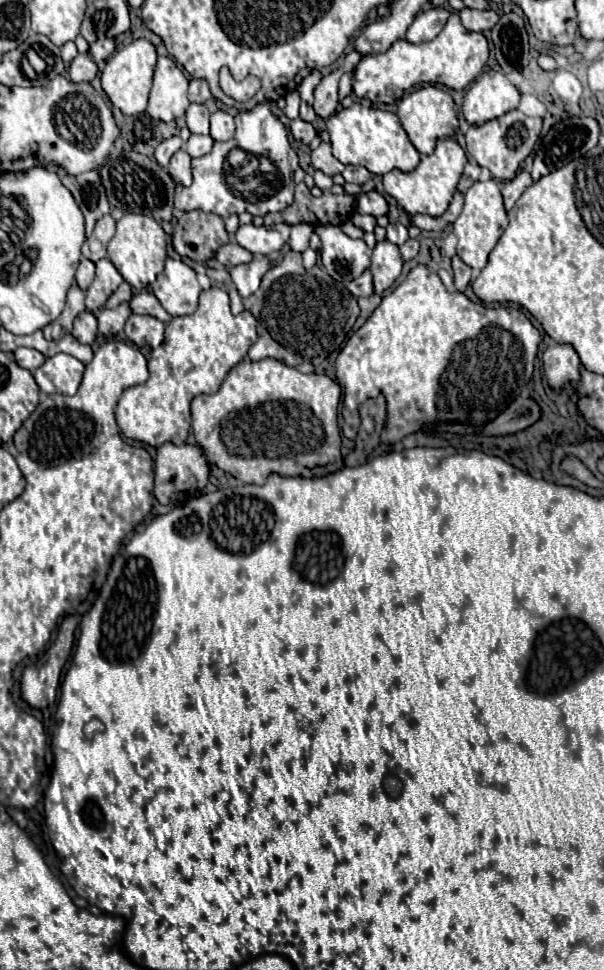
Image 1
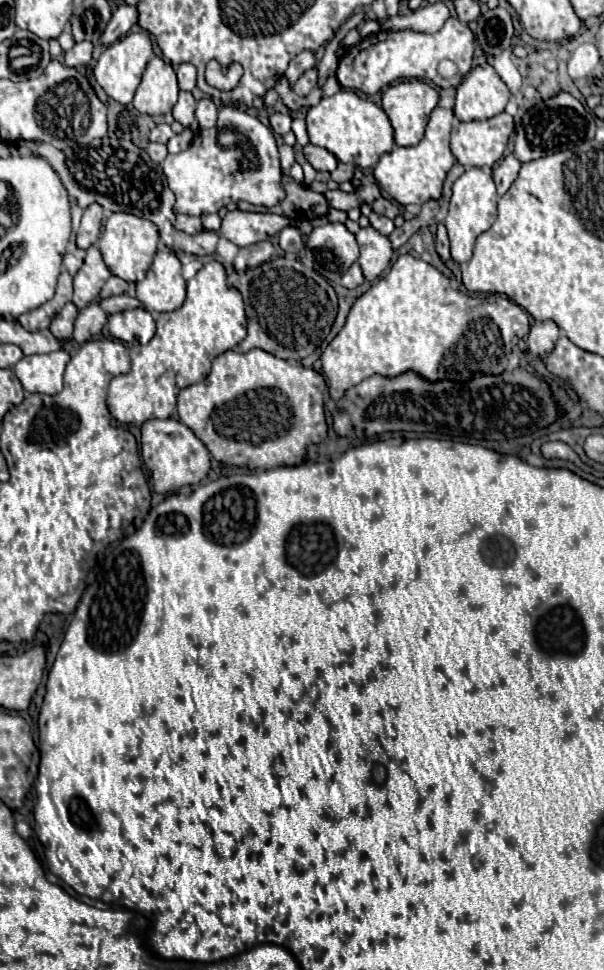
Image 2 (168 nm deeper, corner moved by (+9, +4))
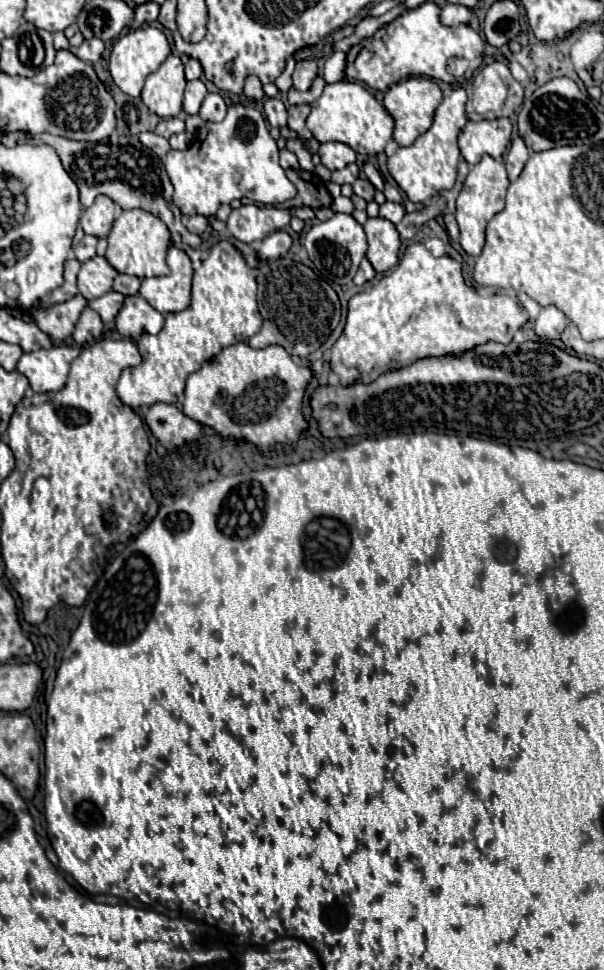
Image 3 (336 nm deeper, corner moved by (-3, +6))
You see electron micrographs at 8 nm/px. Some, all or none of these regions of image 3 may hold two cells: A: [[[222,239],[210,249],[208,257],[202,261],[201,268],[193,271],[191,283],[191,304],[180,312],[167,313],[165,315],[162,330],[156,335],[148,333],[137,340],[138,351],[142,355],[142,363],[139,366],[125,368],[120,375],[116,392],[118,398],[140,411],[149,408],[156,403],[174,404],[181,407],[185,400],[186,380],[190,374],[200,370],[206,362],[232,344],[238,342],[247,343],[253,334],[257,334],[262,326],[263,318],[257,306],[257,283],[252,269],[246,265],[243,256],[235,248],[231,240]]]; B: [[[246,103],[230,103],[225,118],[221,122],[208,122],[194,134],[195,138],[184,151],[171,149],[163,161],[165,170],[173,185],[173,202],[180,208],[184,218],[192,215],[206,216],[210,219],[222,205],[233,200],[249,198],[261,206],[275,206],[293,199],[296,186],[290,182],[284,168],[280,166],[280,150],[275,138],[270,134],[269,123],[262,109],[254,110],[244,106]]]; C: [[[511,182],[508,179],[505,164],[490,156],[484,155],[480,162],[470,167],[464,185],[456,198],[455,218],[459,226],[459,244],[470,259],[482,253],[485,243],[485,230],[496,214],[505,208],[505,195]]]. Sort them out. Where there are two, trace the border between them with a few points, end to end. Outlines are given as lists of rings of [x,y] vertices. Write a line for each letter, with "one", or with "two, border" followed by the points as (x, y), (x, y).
A: one
B: one
C: one

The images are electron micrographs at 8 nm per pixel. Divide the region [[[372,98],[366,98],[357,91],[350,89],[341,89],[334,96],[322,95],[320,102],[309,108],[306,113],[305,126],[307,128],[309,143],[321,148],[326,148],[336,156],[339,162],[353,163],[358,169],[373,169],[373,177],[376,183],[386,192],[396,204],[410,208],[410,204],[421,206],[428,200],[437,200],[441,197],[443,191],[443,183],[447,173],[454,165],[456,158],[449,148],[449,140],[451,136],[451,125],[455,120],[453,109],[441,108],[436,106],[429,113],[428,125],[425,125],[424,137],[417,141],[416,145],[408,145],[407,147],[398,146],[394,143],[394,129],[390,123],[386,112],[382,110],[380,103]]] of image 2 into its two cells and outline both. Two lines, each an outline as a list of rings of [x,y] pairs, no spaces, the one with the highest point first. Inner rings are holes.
[[[341,89],[334,96],[322,95],[320,102],[309,108],[305,126],[309,143],[326,148],[339,162],[353,163],[358,169],[373,169],[384,153],[395,148],[394,129],[380,103],[357,91]]]
[[[436,106],[429,113],[428,125],[425,125],[424,137],[416,145],[407,147],[395,145],[391,152],[384,153],[373,167],[373,177],[376,183],[386,192],[396,204],[410,208],[410,204],[421,206],[428,200],[437,200],[441,197],[443,183],[447,173],[454,165],[456,158],[449,148],[451,125],[455,115],[453,109]]]

